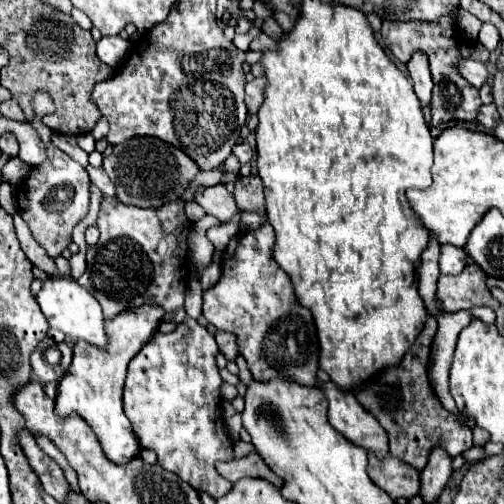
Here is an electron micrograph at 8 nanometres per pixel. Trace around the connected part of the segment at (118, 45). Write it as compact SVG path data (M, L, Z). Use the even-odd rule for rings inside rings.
M103 36L97 42L97 56L111 68L119 68L129 52L129 40L123 40L121 36Z

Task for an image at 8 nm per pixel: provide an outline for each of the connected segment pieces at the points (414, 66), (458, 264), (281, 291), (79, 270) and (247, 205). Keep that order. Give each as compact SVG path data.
M421 50L413 52L413 58L407 62L407 70L409 70L409 78L413 80L413 88L415 88L417 98L421 100L421 104L427 106L431 102L431 90L433 90L427 54Z
M443 244L439 264L441 264L441 274L459 274L467 264L467 252L453 244Z
M261 224L253 232L239 232L231 238L223 252L221 278L203 294L203 316L217 330L237 336L239 352L249 364L255 380L269 380L283 372L285 378L313 386L317 382L319 344L313 316L307 308L295 302L289 276L277 266L271 256L275 230L271 224Z
M79 252L79 254L73 254L71 260L71 276L73 278L81 278L81 274L85 272L85 252Z
M251 172L249 176L239 176L233 190L235 202L241 210L265 210L265 196L263 196L263 184L257 172Z

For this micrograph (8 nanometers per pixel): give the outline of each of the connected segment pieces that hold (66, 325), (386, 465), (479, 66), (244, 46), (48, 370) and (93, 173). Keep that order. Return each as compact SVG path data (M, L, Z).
M51 276L49 280L43 282L43 288L37 292L35 298L51 328L65 332L73 340L85 340L95 346L105 346L107 334L105 334L103 310L101 310L99 302L93 298L93 294L89 294L85 288L81 288L77 284L77 280L73 280L71 276L69 278Z
M369 452L369 478L383 488L393 500L397 498L413 498L419 494L419 472L401 462L399 458L383 458L379 460L373 452Z
M461 60L457 64L457 70L461 72L461 76L473 84L475 88L481 88L481 84L487 82L487 70L483 62L475 62L475 60Z
M253 26L247 34L235 34L235 38L233 38L233 44L239 48L239 50L243 50L243 52L247 52L249 50L249 44L257 38L261 34L261 28L257 28L257 26Z
M43 340L43 342L37 346L37 350L31 354L33 374L35 374L43 384L45 384L45 382L51 382L51 380L61 380L61 376L63 376L65 370L69 368L71 356L73 356L71 348L69 348L65 342L61 342L61 344L57 344L57 348L59 348L59 352L61 352L61 362L59 362L57 366L51 366L51 364L47 364L45 358L43 358L43 352L45 352L47 346L49 346L49 340Z
M87 164L85 170L87 170L91 182L93 182L105 196L115 196L115 194L113 194L113 182L109 182L109 176L105 174L103 168L93 168L91 164Z

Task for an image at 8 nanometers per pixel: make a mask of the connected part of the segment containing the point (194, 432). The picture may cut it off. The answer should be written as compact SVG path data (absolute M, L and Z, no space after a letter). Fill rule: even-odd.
M185 318L181 324L177 324L177 330L169 334L157 332L155 338L145 348L141 348L141 352L129 362L129 372L123 390L123 408L127 418L131 420L133 434L137 436L139 446L155 450L159 464L165 470L175 472L181 480L191 484L195 490L203 490L213 498L221 498L233 486L231 482L221 478L215 470L217 460L233 458L233 442L223 432L223 420L219 412L219 402L221 402L219 386L223 380L215 364L217 352L219 350L213 334L197 320Z

